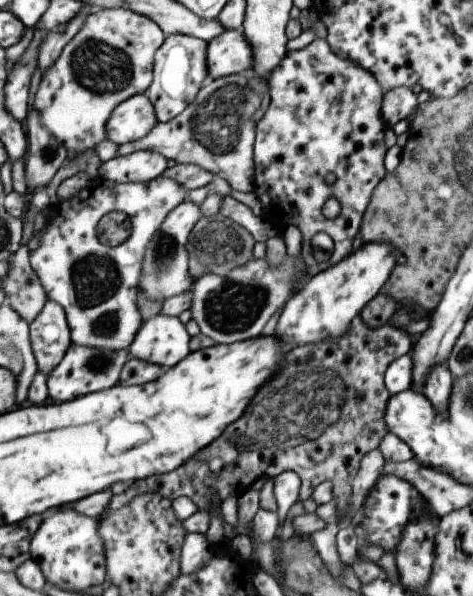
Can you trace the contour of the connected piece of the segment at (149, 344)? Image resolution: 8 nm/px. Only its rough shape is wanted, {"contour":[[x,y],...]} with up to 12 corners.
{"contour":[[176,316],[142,321],[126,348],[168,369],[190,353]]}

